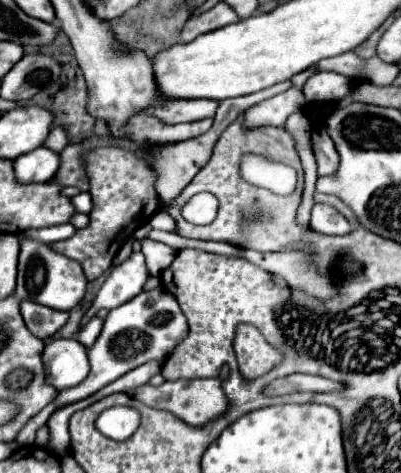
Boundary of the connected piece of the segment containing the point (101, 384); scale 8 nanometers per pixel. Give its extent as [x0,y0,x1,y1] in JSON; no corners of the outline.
[17,288,189,446]

